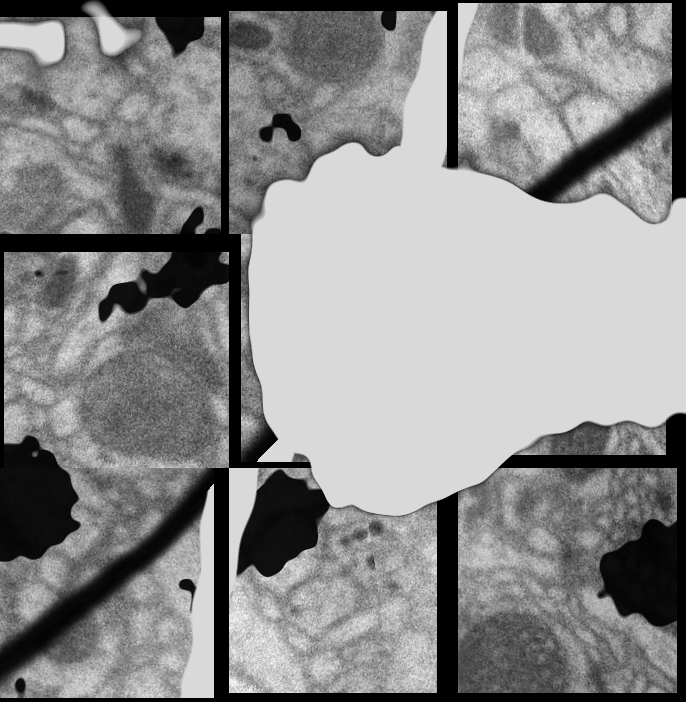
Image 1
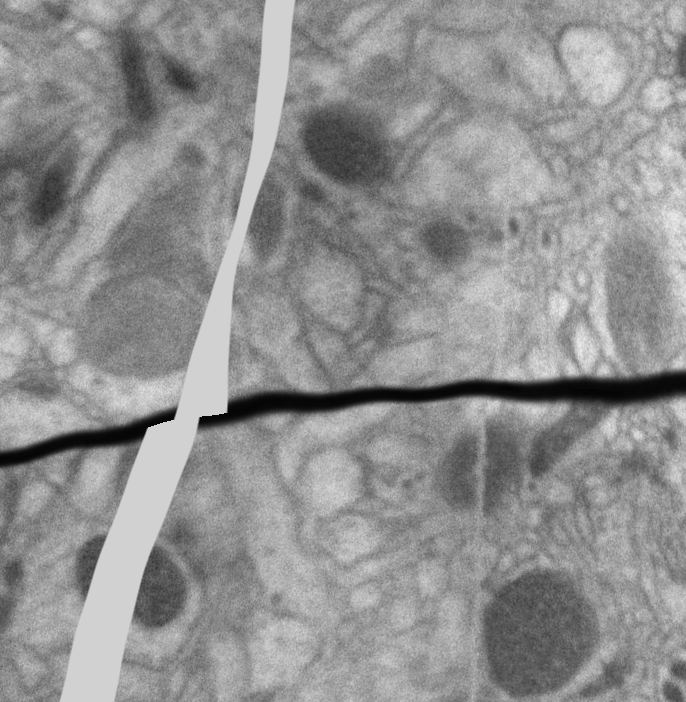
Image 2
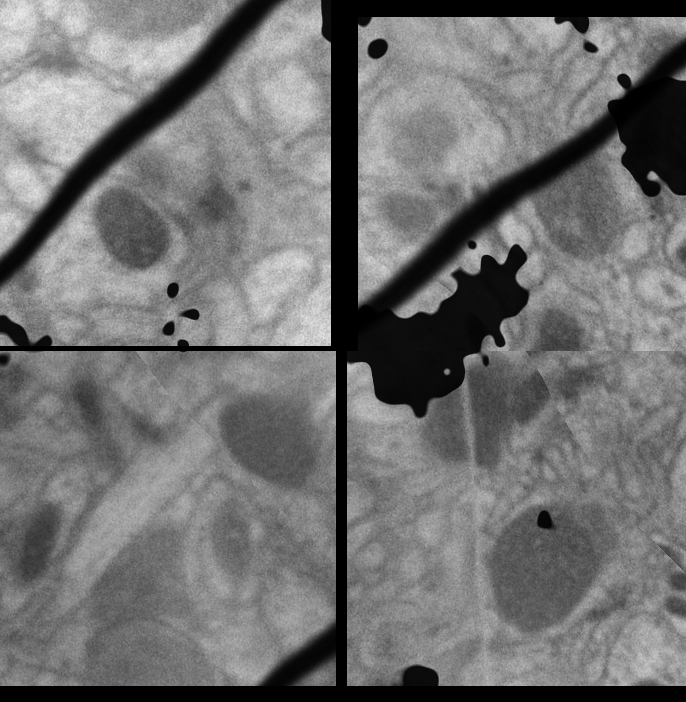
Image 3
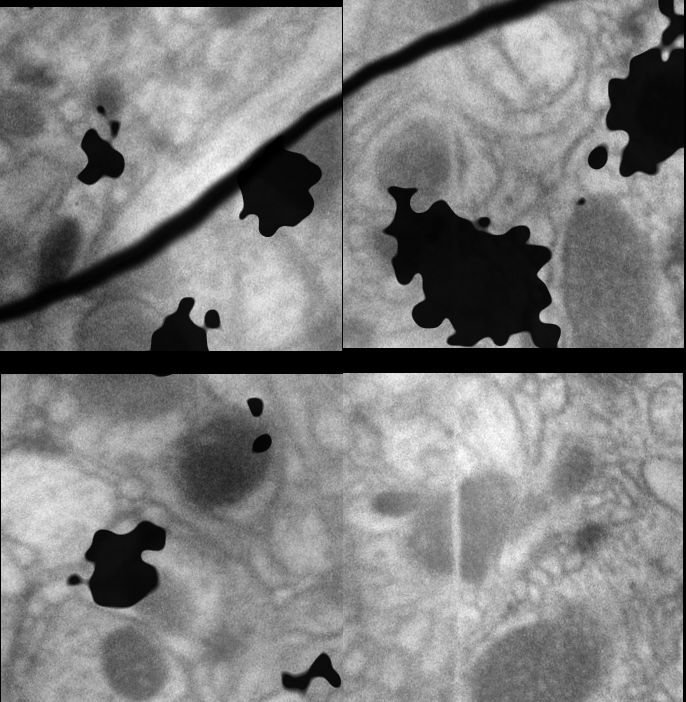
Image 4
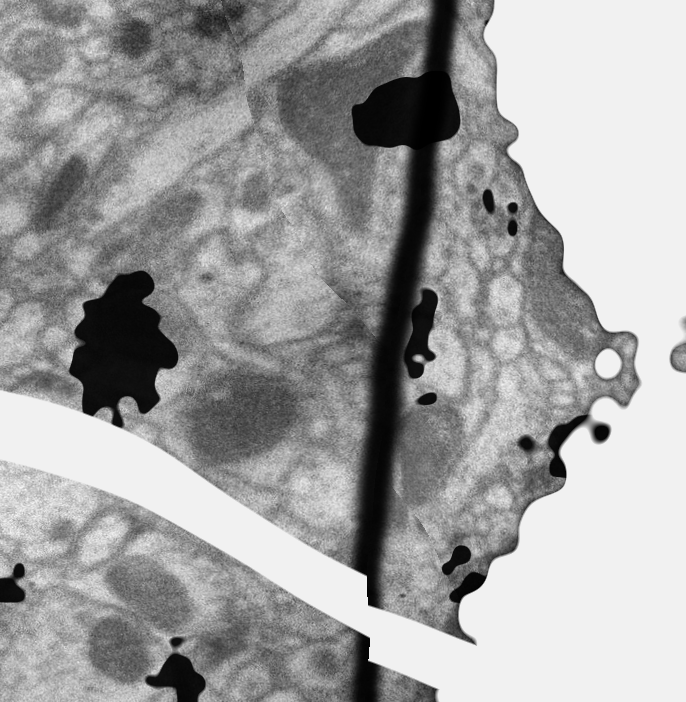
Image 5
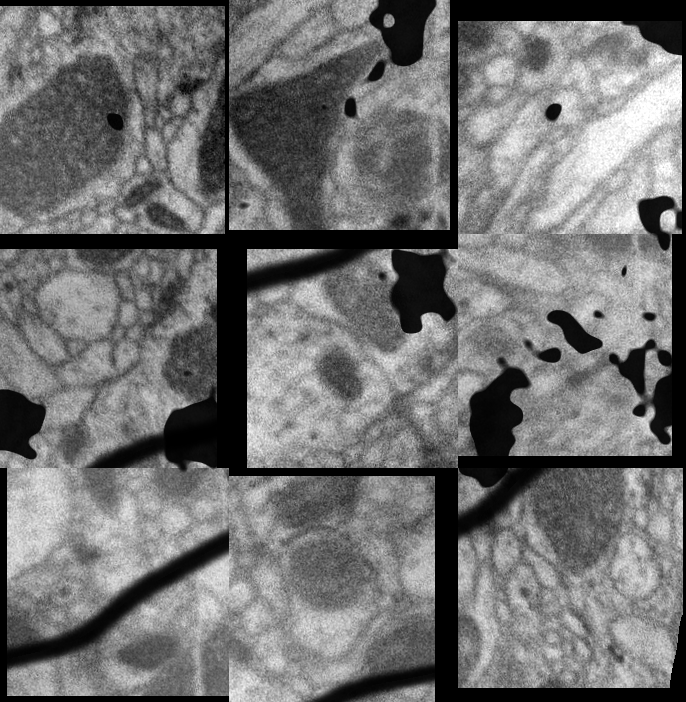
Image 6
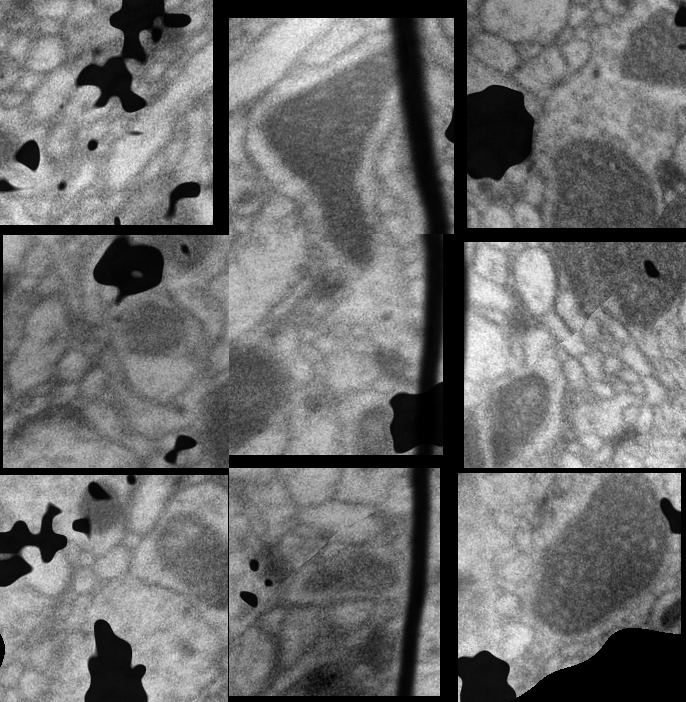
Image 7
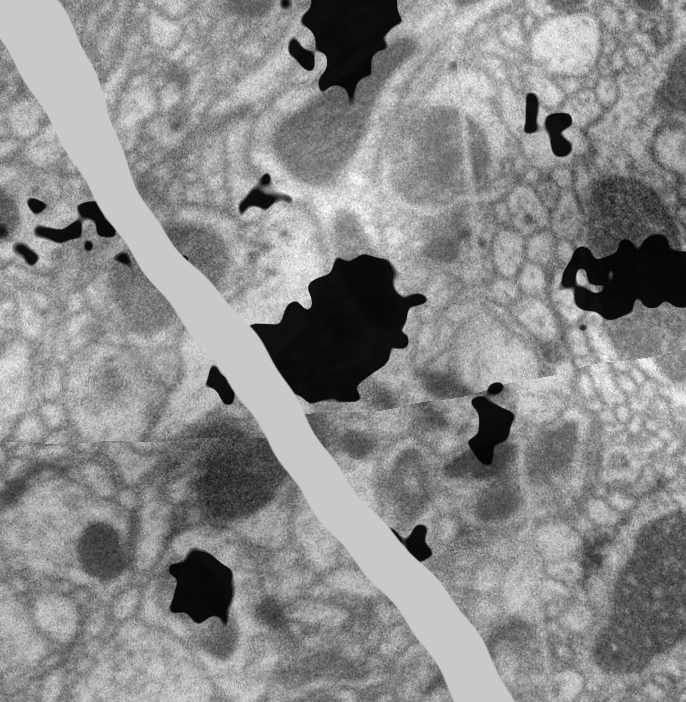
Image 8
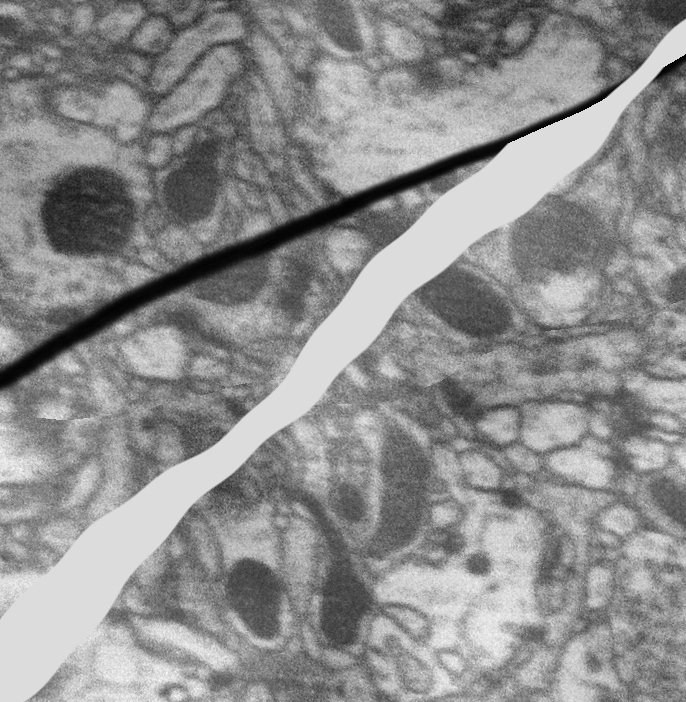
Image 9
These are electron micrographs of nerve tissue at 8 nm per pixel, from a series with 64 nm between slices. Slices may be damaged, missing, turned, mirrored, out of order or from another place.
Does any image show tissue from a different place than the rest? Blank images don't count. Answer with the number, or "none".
9

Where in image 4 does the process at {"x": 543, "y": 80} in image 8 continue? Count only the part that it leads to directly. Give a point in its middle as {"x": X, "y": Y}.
{"x": 490, "y": 60}

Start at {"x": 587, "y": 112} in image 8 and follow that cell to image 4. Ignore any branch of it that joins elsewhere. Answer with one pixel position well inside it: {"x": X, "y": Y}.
{"x": 536, "y": 123}

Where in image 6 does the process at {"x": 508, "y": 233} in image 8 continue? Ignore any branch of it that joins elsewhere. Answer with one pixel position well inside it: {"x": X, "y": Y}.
{"x": 471, "y": 494}

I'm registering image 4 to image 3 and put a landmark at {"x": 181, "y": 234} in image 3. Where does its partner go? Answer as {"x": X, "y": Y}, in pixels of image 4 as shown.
{"x": 181, "y": 671}

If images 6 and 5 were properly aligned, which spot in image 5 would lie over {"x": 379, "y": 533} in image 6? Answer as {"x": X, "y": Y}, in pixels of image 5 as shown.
{"x": 202, "y": 294}

